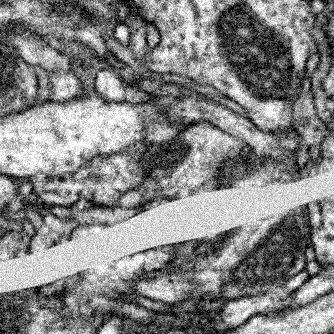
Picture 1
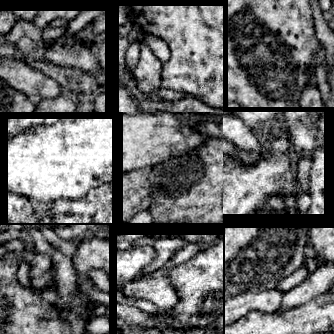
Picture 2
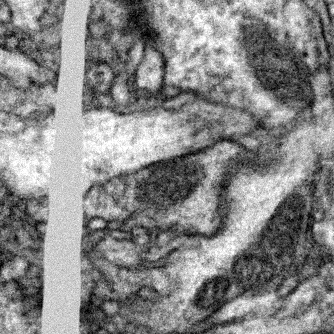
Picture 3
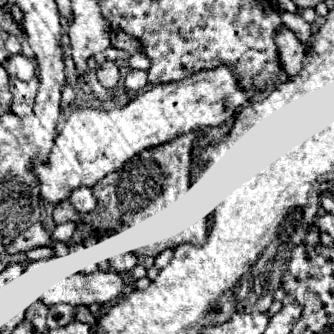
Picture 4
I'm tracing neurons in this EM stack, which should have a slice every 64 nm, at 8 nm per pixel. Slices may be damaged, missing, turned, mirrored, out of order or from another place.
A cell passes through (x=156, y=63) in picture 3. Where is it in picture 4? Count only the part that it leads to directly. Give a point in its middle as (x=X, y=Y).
(x=136, y=80)

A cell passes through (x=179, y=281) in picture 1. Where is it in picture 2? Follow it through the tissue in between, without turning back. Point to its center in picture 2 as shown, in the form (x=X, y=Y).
(x=160, y=290)

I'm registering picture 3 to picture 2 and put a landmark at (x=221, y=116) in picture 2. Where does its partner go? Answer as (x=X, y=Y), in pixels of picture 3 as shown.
(x=219, y=117)

